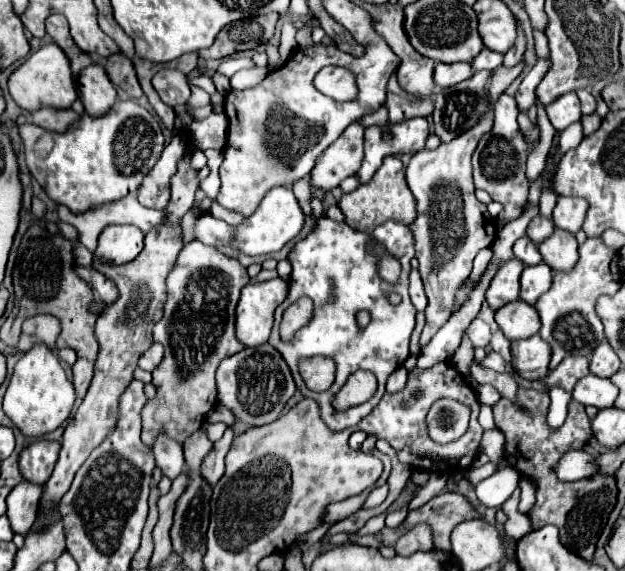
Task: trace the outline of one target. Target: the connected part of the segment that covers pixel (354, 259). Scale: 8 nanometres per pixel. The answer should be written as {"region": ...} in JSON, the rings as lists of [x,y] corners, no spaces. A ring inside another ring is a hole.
{"region":[[[319,218],[315,228],[299,240],[291,252],[289,252],[289,262],[293,266],[291,278],[289,278],[289,296],[285,302],[275,310],[275,324],[273,332],[269,338],[269,344],[275,346],[285,362],[289,364],[295,384],[301,390],[305,398],[313,398],[319,402],[321,408],[321,418],[331,430],[343,430],[349,426],[355,426],[361,418],[365,418],[381,400],[385,394],[385,382],[389,374],[393,374],[397,368],[403,366],[403,362],[409,358],[409,336],[415,328],[415,314],[417,310],[411,304],[409,298],[409,272],[411,272],[411,258],[415,256],[415,244],[413,244],[413,232],[409,226],[401,222],[383,222],[379,224],[371,234],[353,230],[345,222],[335,222],[329,218]],[[367,238],[375,238],[381,242],[399,262],[401,262],[401,280],[399,284],[387,284],[379,278],[377,274],[377,258],[367,254]],[[389,292],[397,292],[403,300],[401,304],[393,306],[387,298]],[[309,296],[315,304],[313,318],[307,326],[303,326],[299,332],[289,342],[283,342],[279,336],[279,322],[283,310],[293,304],[297,298]],[[367,310],[371,314],[371,322],[361,330],[357,326],[355,314]],[[309,356],[329,356],[337,364],[337,378],[333,386],[325,392],[313,392],[305,386],[301,374],[299,374],[299,360],[309,358]],[[355,370],[371,370],[377,376],[379,388],[373,394],[371,400],[349,408],[349,410],[335,410],[333,408],[333,398],[341,390],[341,386],[347,382],[349,374]]]}

